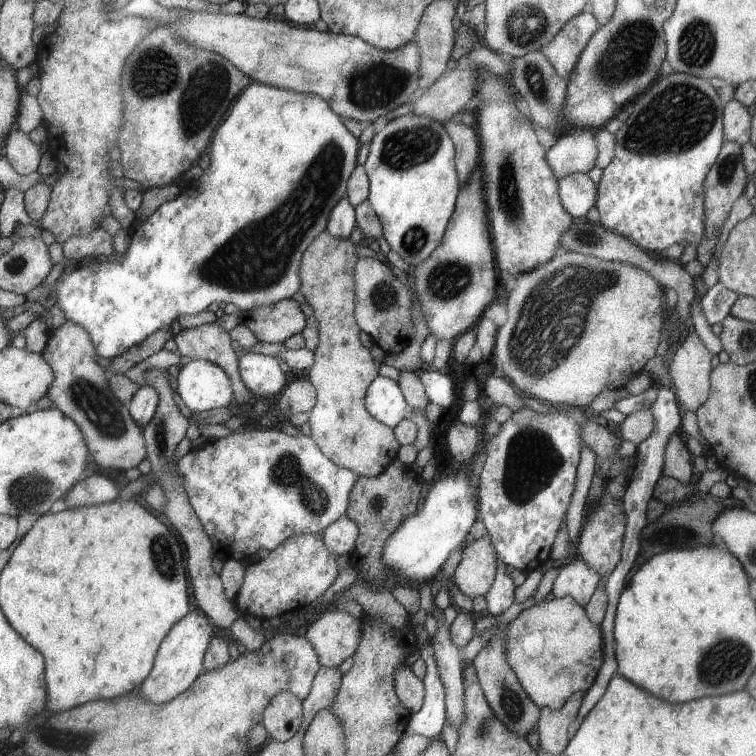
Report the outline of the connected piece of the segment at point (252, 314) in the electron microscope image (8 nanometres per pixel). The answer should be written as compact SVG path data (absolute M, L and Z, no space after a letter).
M282 299L248 312L237 311L240 324L253 330L254 336L262 342L284 342L301 333L306 327L306 316L300 310L300 303L294 299Z

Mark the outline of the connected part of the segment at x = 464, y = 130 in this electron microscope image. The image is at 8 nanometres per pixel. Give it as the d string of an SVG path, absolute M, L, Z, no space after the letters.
M451 118L445 123L448 132L451 133L452 140L455 140L456 143L457 167L462 186L474 175L475 168L480 164L481 142L479 134L474 132L472 126L466 126L462 122L454 122Z

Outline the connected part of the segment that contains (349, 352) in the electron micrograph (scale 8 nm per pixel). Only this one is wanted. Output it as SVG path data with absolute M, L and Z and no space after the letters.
M327 230L322 231L303 255L299 289L312 306L319 324L319 343L313 350L314 362L308 374L318 392L318 402L309 411L311 436L337 465L352 469L360 477L373 477L397 459L401 444L394 429L376 420L366 405L367 392L378 378L378 364L358 338L356 245L350 237L341 239Z

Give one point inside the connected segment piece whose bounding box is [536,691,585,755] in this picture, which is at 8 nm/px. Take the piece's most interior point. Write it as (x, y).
(555, 729)

